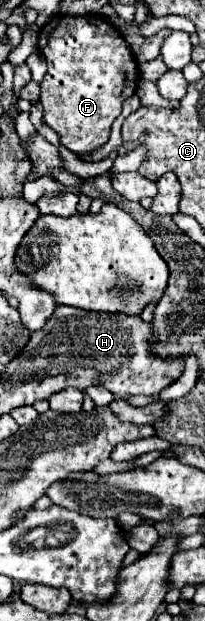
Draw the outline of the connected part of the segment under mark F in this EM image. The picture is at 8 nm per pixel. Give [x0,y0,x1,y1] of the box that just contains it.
[38,16,140,154]

